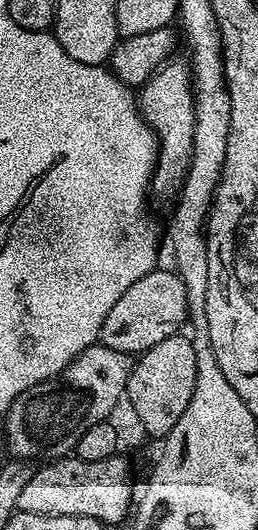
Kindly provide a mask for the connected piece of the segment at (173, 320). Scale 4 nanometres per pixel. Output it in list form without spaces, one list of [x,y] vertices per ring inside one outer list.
[[[160,266],[138,278],[138,282],[114,302],[110,314],[106,314],[106,322],[102,322],[99,343],[110,350],[139,354],[150,350],[150,346],[158,346],[162,338],[177,335],[188,319],[187,290],[182,276],[176,270],[167,272]]]

